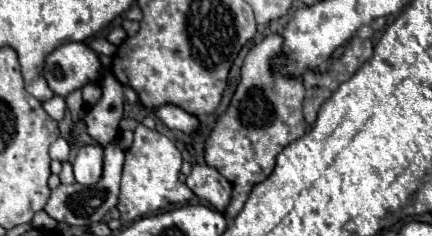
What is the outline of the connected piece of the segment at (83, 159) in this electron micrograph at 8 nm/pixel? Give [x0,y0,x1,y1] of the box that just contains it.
[73,144,103,186]

